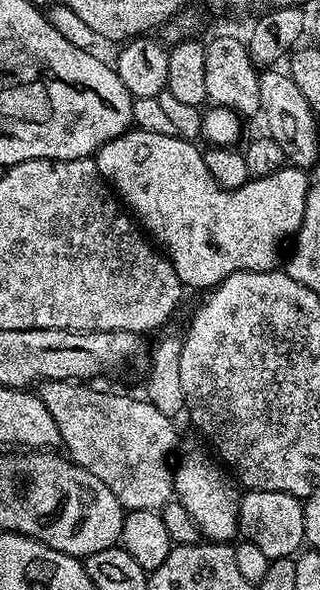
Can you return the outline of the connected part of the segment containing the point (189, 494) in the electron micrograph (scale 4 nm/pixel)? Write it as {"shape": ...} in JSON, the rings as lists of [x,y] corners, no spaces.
{"shape":[[[189,452],[179,462],[173,470],[175,481],[176,497],[180,499],[188,510],[195,524],[200,530],[200,535],[209,539],[212,543],[228,543],[233,540],[233,536],[238,535],[239,526],[239,502],[241,492],[238,485],[230,478],[230,475],[214,460],[207,459],[201,452]]]}

